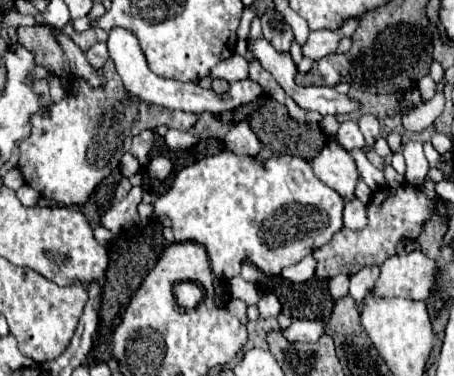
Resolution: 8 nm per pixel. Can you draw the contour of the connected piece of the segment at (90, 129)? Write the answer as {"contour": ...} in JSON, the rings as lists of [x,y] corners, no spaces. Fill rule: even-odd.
{"contour":[[[107,60],[101,70],[109,80],[103,90],[91,90],[87,82],[79,80],[79,94],[69,94],[63,102],[51,104],[49,120],[43,116],[31,118],[31,136],[19,146],[19,172],[25,182],[47,200],[65,206],[83,206],[95,186],[119,166],[121,156],[129,150],[135,134],[141,130],[155,130],[161,124],[167,128],[189,130],[199,120],[199,116],[191,112],[167,110],[143,100],[139,102],[139,98],[125,90],[111,60]]]}

